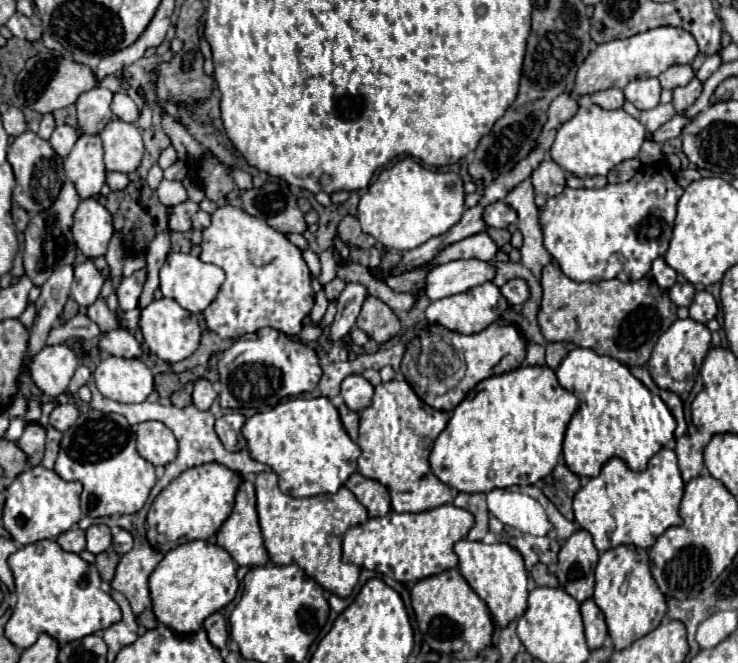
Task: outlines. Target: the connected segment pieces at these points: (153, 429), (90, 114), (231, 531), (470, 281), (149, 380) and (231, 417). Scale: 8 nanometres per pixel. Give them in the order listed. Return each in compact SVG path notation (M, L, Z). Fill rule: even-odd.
M161 421L137 425L137 451L153 465L167 465L177 457L177 439Z
M103 87L85 91L77 99L77 125L85 135L97 135L113 119L111 113L113 93Z
M251 481L241 483L233 513L217 533L217 545L223 547L241 567L257 567L269 563L269 553L263 547L255 509L255 487Z
M479 259L449 261L445 265L435 267L427 275L425 293L431 301L437 301L441 297L465 293L485 281L491 281L495 273L497 269L491 261L479 261Z
M105 357L93 371L103 397L117 403L143 403L153 391L153 373L141 359Z
M237 411L217 419L215 429L217 429L217 435L219 435L219 439L221 439L226 450L234 452L245 447L245 441L241 437L241 428L245 421L246 418Z

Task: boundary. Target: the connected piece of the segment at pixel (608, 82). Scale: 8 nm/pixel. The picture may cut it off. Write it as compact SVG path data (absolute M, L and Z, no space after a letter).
M657 27L639 35L633 35L629 39L613 39L607 43L597 45L587 59L581 63L575 83L571 87L573 97L593 95L603 89L623 89L629 81L645 79L645 77L659 77L667 67L691 63L693 57L699 53L697 41L691 33L685 33L685 29L677 27Z

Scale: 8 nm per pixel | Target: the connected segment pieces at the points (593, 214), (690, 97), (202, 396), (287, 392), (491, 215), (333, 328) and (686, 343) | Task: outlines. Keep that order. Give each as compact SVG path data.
M665 163L645 165L633 179L603 189L565 187L541 209L545 249L573 281L637 281L651 269L653 259L667 251L681 193Z
M693 77L685 87L677 87L673 91L673 107L675 107L675 111L677 113L687 111L697 101L701 91L703 91L703 83L697 77Z
M197 379L195 381L195 389L193 389L193 405L201 411L207 411L213 403L213 399L217 397L213 385L207 379Z
M263 327L257 331L257 337L239 339L221 355L219 377L221 407L251 407L257 411L265 411L287 397L313 391L321 379L321 367L317 353L311 347L305 347L289 335L283 335L271 327Z
M495 201L495 203L491 203L491 205L485 207L483 219L485 219L487 227L507 229L511 223L517 223L517 213L515 213L515 209L509 207L507 203Z
M347 283L343 293L335 301L337 313L335 313L333 323L329 325L327 341L337 343L349 333L349 329L355 325L355 319L357 319L357 315L361 311L361 305L363 305L365 297L367 297L367 289L363 285Z
M677 319L655 343L655 349L649 357L649 375L651 379L667 391L673 391L677 395L689 393L693 389L695 377L703 365L703 359L711 347L711 331L693 319Z

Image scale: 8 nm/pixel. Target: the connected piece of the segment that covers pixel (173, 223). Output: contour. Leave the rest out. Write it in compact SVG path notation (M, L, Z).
M185 201L181 205L175 205L169 217L169 229L171 231L191 231L191 217L199 211L199 205L193 201Z

